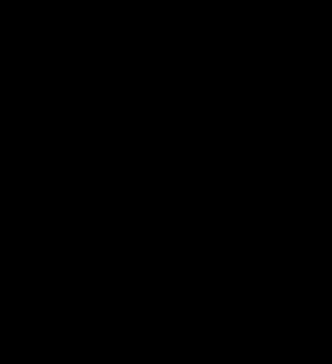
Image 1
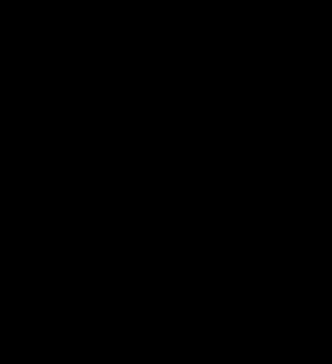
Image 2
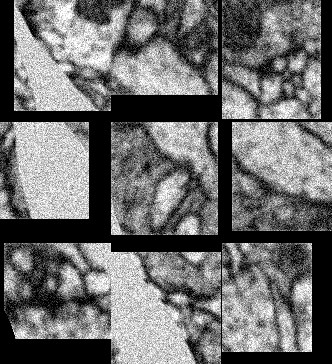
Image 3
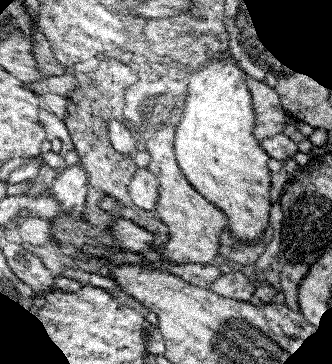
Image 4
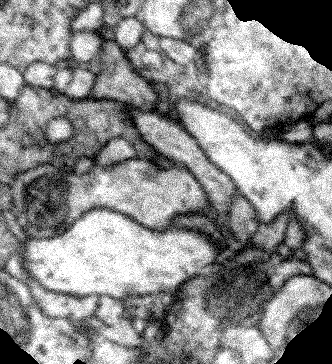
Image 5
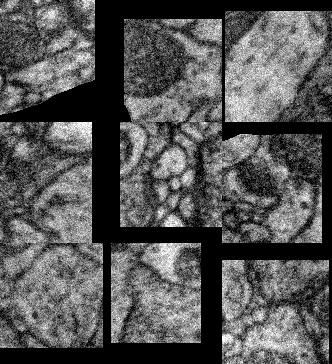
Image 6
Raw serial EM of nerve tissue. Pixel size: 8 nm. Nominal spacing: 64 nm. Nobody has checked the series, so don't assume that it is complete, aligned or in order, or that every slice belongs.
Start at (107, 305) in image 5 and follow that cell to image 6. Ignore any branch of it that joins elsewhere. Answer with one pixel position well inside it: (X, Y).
(255, 231)

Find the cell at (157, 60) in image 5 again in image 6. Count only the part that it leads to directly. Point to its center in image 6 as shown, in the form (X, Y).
(10, 4)

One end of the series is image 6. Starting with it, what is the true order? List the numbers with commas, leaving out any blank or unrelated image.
6, 3, 4, 5

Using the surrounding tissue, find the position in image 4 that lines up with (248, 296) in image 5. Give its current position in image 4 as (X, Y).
(311, 234)

